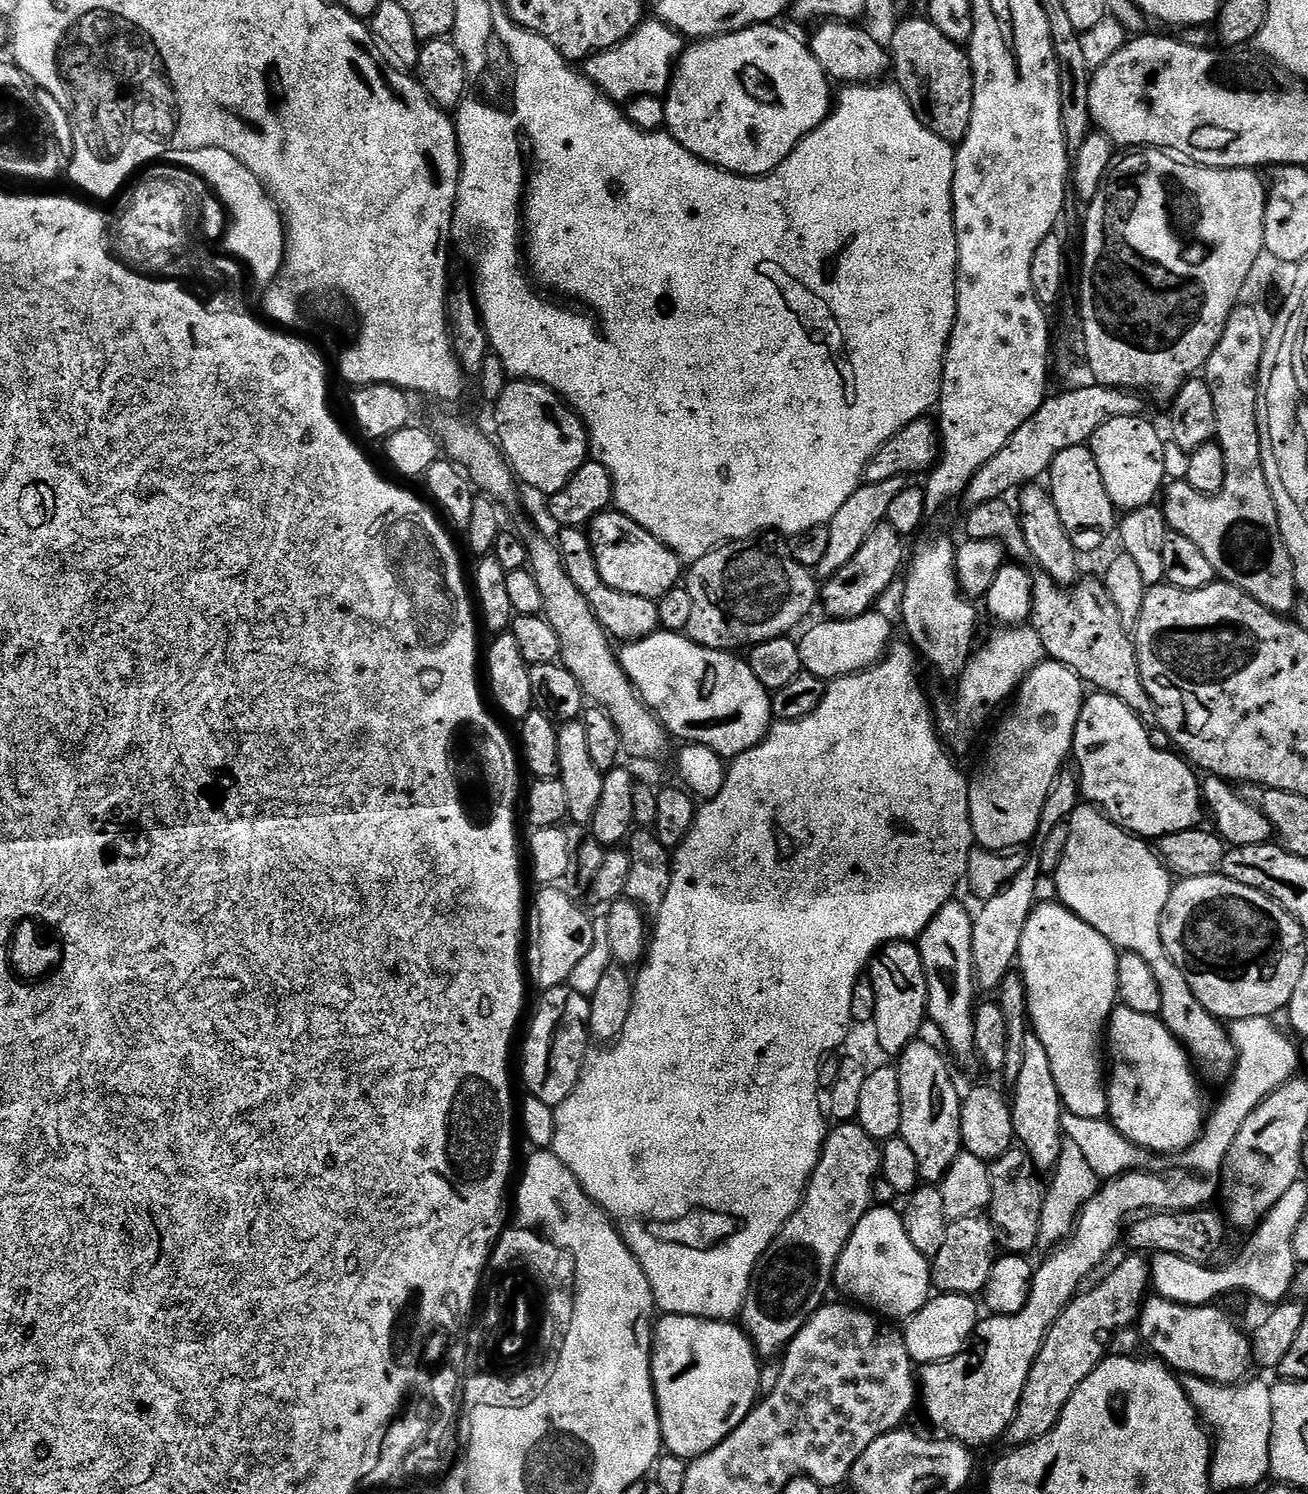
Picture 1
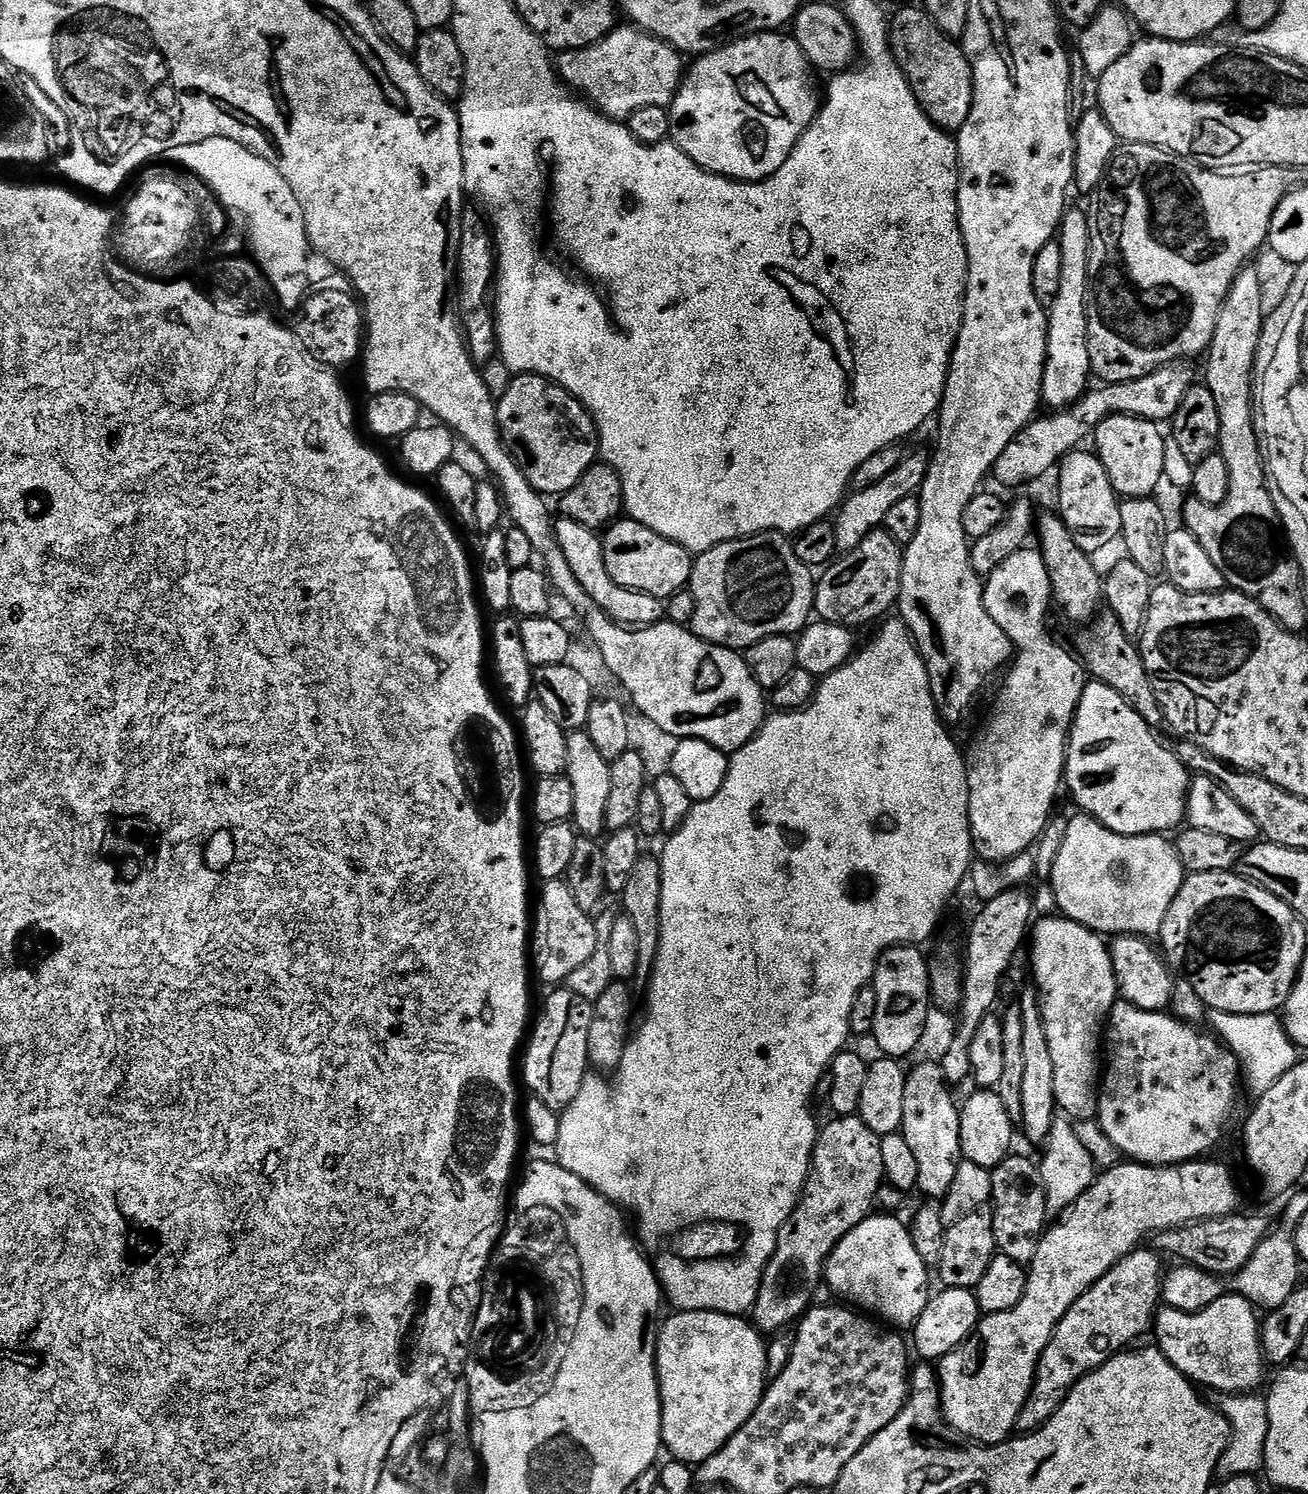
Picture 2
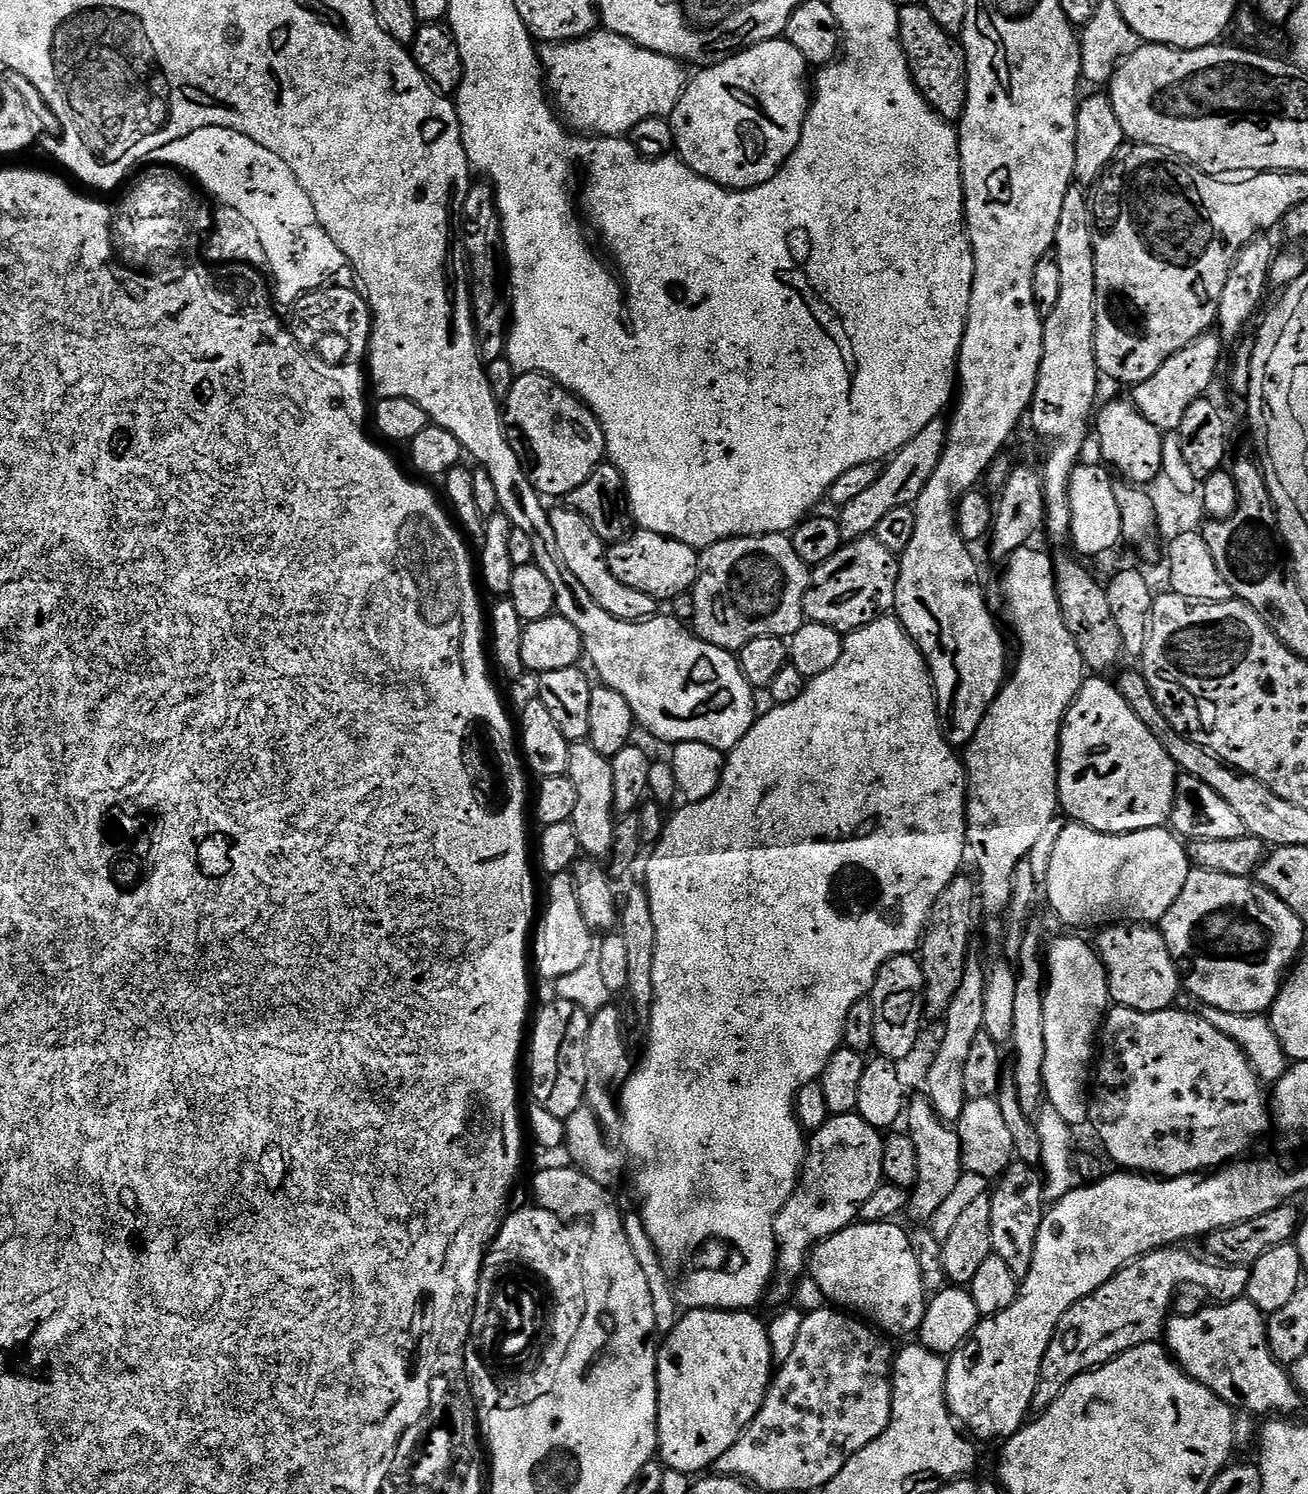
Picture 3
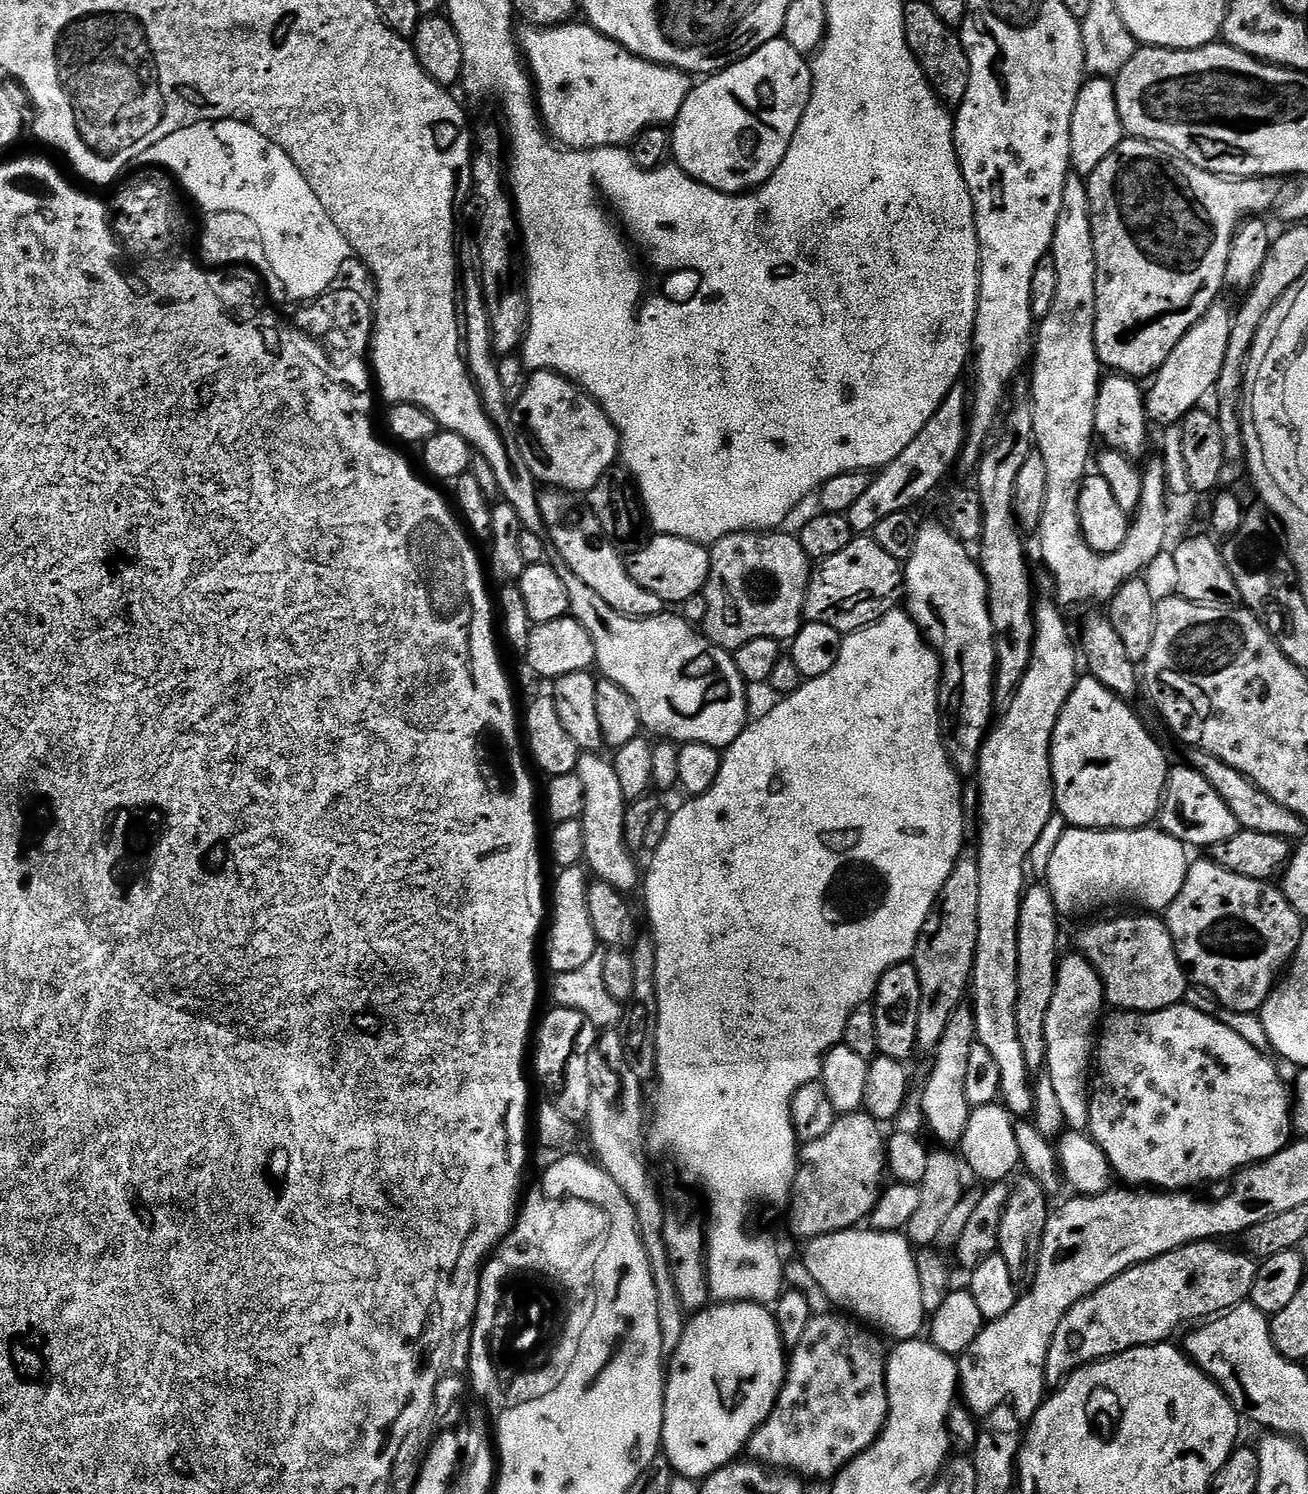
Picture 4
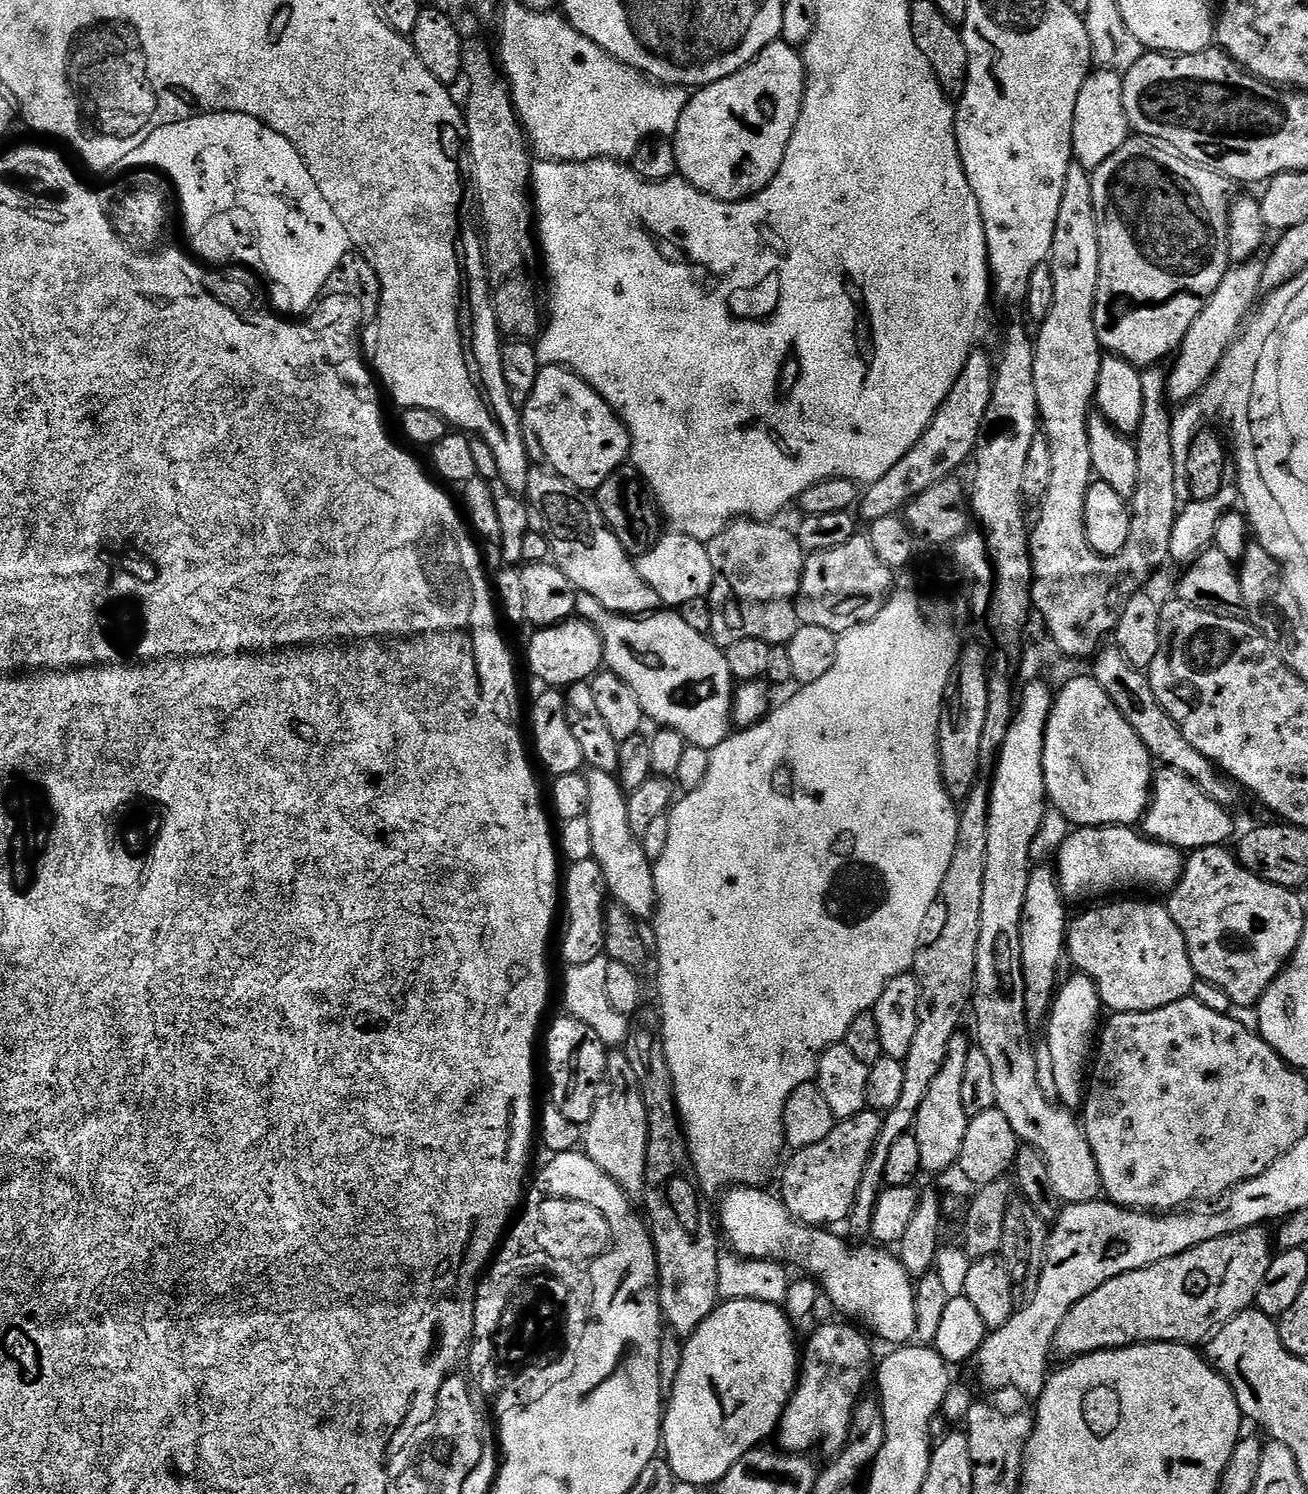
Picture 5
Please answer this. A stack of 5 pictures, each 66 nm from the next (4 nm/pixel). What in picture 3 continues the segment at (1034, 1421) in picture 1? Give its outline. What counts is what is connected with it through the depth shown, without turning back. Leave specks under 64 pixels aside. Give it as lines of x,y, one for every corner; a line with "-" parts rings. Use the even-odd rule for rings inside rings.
1169,1246
1158,1248
1132,1260
1125,1268
1119,1268
1094,1294
1082,1298
1058,1322
1054,1330
1054,1338
1050,1338
1050,1346
1046,1346
1046,1354
1042,1358
1042,1370
1038,1378
1038,1386
1034,1390
1031,1411
1039,1414
1047,1410
1050,1405
1074,1382
1076,1376
1084,1372
1090,1372
1094,1368
1105,1364
1116,1356
1122,1355
1126,1350
1137,1348
1140,1344
1150,1344
1161,1339
1164,1325
1167,1324
1170,1315
1168,1307
1172,1304
1172,1295
1179,1284
1193,1284
1204,1292
1213,1296
1213,1301
1227,1302
1239,1300
1249,1291
1248,1268
1233,1268
1231,1264
1213,1262
1211,1259
1199,1260
1192,1252
1183,1252
1183,1247

